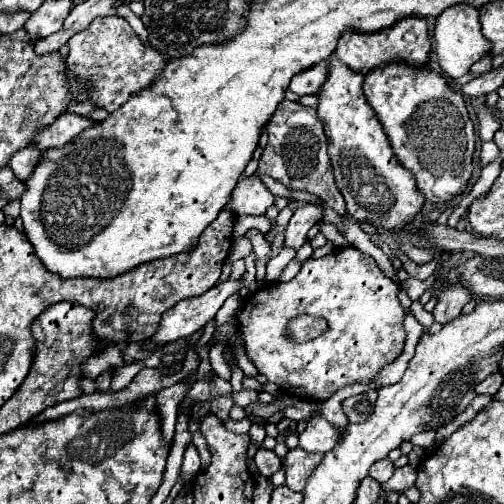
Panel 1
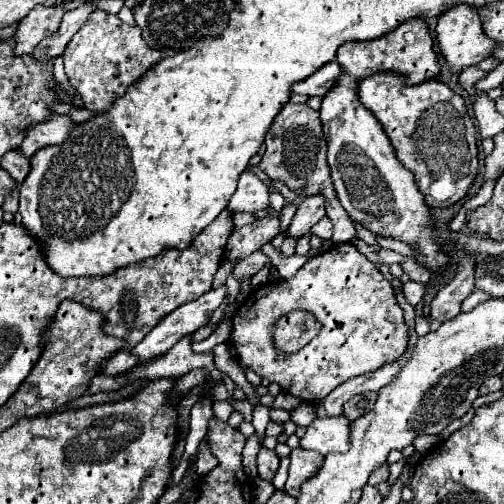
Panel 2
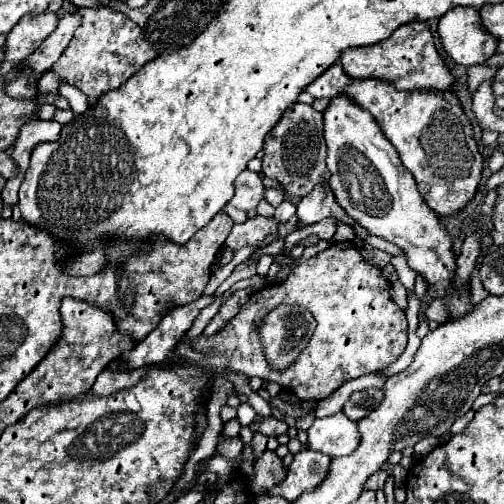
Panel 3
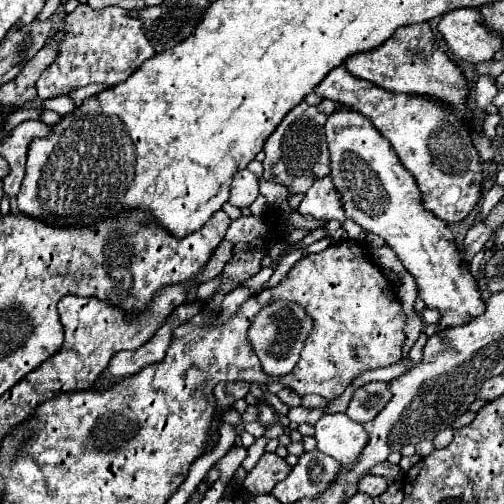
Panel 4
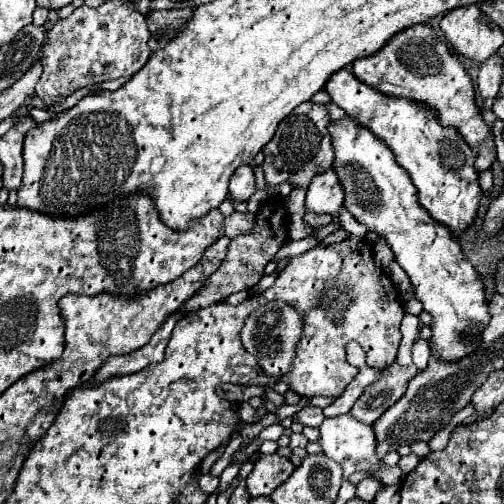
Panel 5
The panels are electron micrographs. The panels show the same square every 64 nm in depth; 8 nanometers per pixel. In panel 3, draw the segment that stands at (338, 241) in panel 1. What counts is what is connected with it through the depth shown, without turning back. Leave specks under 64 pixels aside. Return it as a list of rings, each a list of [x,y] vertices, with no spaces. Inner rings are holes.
[[[326,218],[312,225],[308,225],[303,229],[298,229],[296,232],[288,234],[288,238],[286,238],[286,248],[284,248],[284,250],[290,252],[298,240],[302,240],[302,238],[306,238],[311,234],[320,239],[330,240],[334,235],[334,229],[336,229],[336,222],[332,218]]]

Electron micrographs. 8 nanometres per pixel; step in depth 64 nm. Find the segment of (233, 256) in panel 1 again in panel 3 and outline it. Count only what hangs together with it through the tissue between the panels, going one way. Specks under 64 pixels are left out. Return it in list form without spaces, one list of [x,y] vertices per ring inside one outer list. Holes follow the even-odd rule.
[[[254,216],[248,218],[242,224],[234,224],[232,232],[226,238],[226,246],[230,246],[234,252],[242,246],[268,246],[278,238],[278,222],[274,218]]]

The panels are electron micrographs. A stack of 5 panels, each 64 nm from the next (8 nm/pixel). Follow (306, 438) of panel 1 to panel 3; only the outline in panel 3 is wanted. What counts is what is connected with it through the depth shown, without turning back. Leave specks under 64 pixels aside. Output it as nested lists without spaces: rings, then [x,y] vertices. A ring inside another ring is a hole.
[[[338,412],[326,418],[316,418],[308,430],[308,442],[312,450],[332,458],[348,456],[360,444],[360,430],[356,422],[344,416],[344,412]]]

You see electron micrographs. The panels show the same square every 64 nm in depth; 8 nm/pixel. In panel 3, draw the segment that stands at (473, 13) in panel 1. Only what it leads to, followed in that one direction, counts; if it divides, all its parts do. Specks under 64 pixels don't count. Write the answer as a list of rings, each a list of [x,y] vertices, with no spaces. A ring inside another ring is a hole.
[[[456,6],[448,10],[438,24],[438,34],[446,54],[462,64],[484,64],[498,48],[498,40],[482,26],[476,8]]]

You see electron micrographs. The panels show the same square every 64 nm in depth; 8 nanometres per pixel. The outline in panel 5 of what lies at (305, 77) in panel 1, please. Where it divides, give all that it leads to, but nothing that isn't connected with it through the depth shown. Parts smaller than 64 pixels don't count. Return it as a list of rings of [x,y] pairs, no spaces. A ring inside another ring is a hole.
[[[346,68],[328,80],[324,90],[332,96],[336,106],[392,150],[396,164],[408,172],[418,192],[418,204],[436,222],[450,228],[454,238],[460,238],[474,224],[482,190],[478,184],[478,172],[474,170],[474,154],[454,128],[442,128],[428,106],[404,98],[384,96],[360,82]]]

